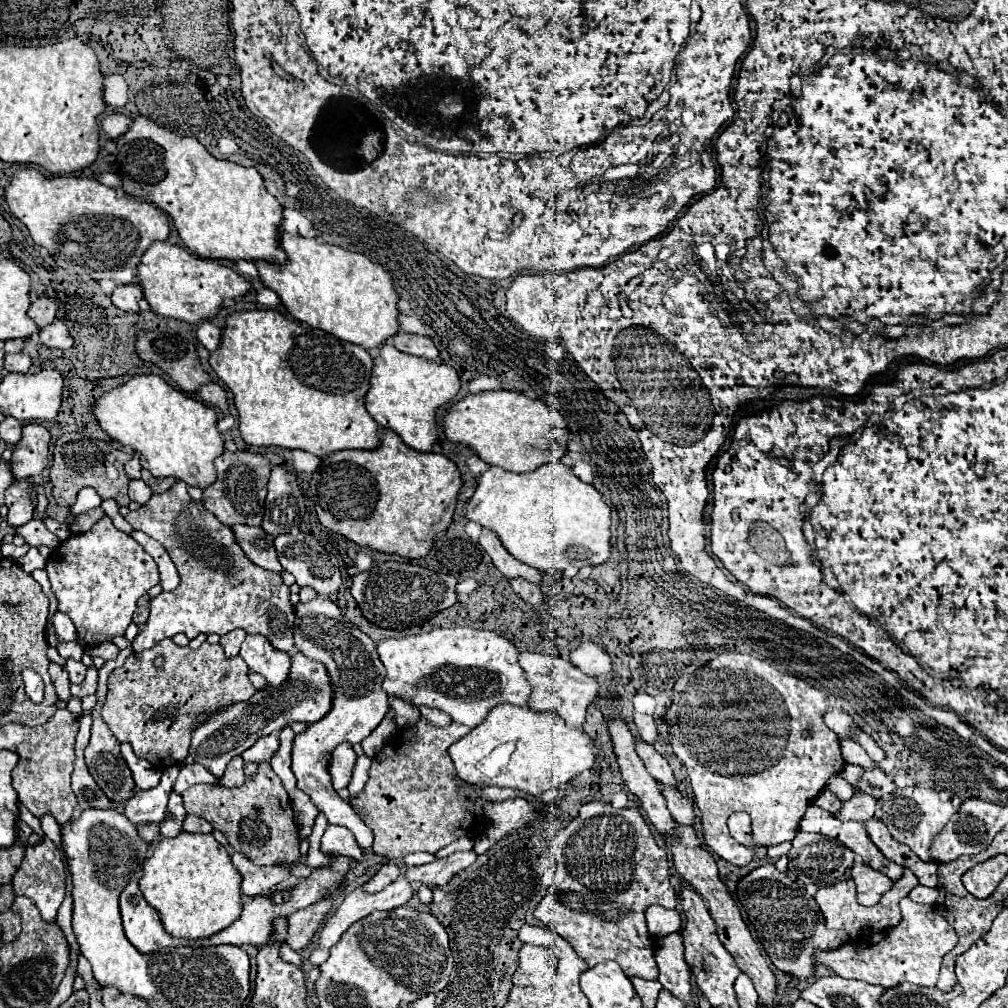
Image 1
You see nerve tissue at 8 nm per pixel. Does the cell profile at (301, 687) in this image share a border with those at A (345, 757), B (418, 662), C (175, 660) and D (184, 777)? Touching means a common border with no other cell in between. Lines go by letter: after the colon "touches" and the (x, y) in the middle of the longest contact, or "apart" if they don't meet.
A: apart
B: apart
C: touches (209, 715)
D: touches (203, 766)

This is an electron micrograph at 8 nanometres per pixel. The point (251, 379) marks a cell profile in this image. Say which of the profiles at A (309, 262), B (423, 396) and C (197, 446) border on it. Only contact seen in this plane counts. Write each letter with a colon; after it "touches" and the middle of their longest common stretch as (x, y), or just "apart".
A: touches (329, 333)
B: touches (367, 393)
C: apart

